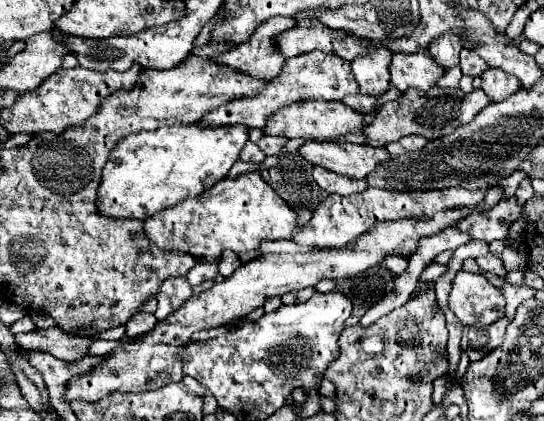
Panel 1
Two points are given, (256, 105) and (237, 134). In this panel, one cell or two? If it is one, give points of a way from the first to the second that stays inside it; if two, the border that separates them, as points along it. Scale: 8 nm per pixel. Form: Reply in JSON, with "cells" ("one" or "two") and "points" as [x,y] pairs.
{"cells":"two","points":[[201,121],[201,124],[209,126],[244,124],[245,126],[250,126],[250,128]]}

